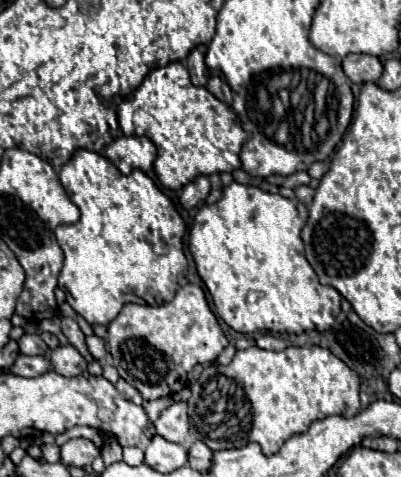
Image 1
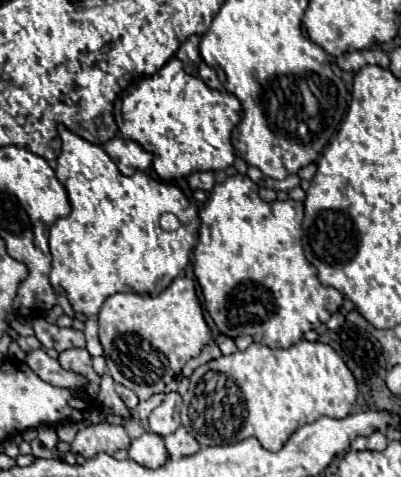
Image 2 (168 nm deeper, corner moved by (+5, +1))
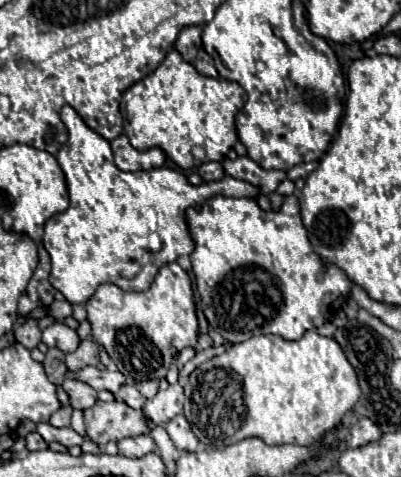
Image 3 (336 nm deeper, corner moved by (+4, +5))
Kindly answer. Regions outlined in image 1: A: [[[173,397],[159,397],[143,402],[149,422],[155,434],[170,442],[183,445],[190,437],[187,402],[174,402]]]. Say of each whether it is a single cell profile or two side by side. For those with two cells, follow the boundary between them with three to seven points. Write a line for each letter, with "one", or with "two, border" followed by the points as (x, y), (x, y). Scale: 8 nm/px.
A: two, border (174, 402), (166, 407), (152, 423)

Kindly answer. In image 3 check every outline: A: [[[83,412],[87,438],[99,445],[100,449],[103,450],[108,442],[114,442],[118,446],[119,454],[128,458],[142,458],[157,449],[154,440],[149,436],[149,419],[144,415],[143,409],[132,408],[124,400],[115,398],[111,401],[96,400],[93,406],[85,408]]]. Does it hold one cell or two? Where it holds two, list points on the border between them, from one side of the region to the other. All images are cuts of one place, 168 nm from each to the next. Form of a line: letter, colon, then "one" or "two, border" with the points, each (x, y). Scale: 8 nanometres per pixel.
A: two, border (148, 435), (141, 433), (139, 435), (122, 437), (115, 443)

